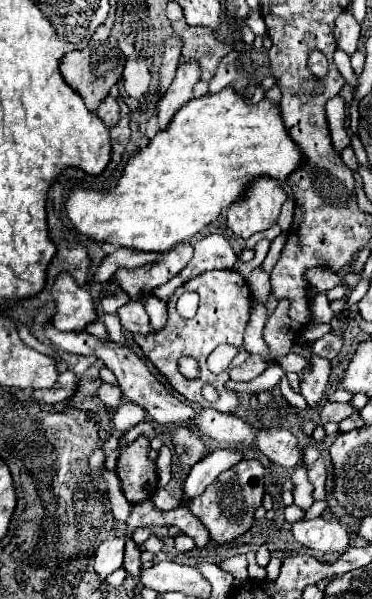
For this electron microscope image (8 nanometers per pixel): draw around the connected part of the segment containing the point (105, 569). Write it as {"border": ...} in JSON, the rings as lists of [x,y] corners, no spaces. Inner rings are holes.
{"border":[[[110,538],[102,542],[94,556],[94,572],[98,574],[98,580],[104,580],[108,574],[118,570],[122,566],[124,558],[124,538]]]}

